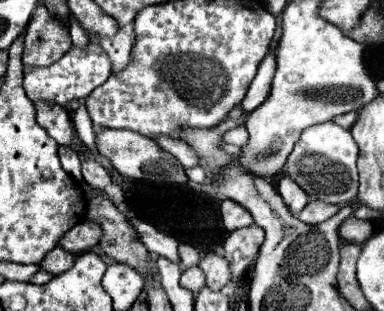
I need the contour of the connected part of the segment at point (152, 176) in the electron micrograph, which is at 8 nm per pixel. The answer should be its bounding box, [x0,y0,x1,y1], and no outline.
[96,130,186,184]

